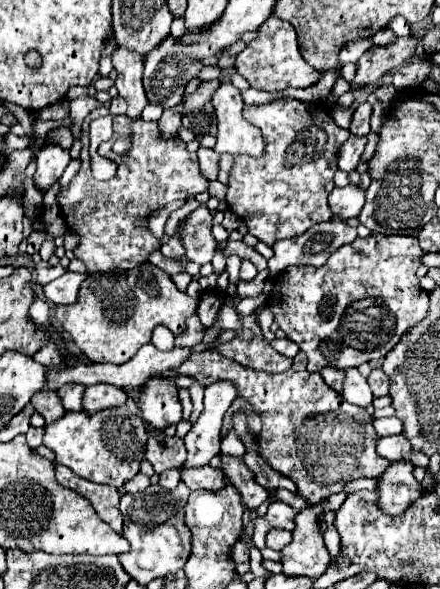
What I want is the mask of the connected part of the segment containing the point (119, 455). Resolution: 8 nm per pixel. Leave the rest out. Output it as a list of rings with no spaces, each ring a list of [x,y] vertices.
[[[117,407],[97,411],[97,415],[85,415],[85,411],[67,411],[61,419],[45,425],[43,445],[53,449],[57,463],[69,467],[75,475],[121,487],[137,471],[139,463],[145,457],[147,429],[139,415],[123,415]]]

